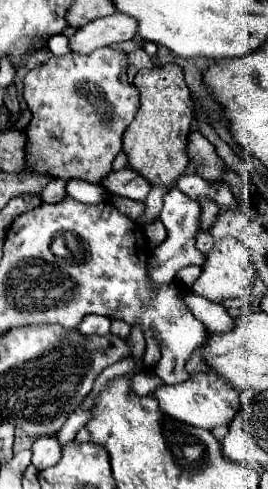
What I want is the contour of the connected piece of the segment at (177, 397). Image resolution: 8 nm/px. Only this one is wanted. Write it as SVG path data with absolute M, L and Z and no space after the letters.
M200 373L194 375L190 381L180 383L180 385L160 385L152 391L152 397L158 401L160 413L164 413L170 419L176 419L180 423L192 425L192 427L202 427L212 431L214 427L230 425L234 413L240 407L238 391L234 387L228 387L224 379L220 379L214 373Z

